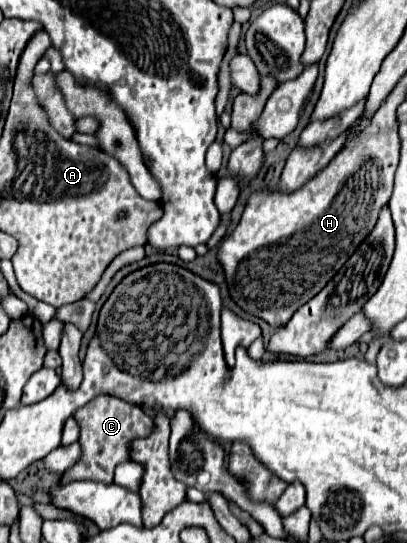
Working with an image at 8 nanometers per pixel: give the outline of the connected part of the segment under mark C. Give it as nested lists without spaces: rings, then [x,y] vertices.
[[[95,396],[91,402],[87,402],[83,408],[79,408],[75,412],[75,420],[79,422],[79,428],[81,428],[79,444],[83,448],[83,458],[79,464],[75,464],[71,470],[67,470],[67,474],[63,474],[61,478],[83,478],[83,480],[97,480],[97,482],[113,482],[115,466],[129,460],[129,442],[133,438],[145,436],[153,430],[153,420],[141,408],[127,404],[121,398],[113,400],[113,396]]]

